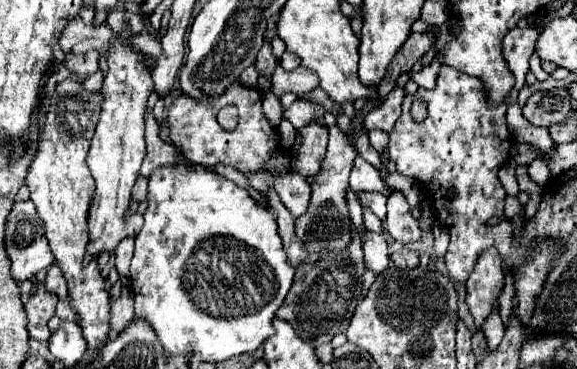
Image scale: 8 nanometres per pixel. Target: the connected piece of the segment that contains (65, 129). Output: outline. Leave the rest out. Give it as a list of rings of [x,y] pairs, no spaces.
[[[64,79],[62,83],[56,83],[56,89],[48,101],[42,141],[38,143],[36,157],[26,177],[30,199],[34,201],[36,211],[44,223],[46,239],[56,259],[54,263],[62,269],[62,275],[68,281],[70,305],[80,317],[78,323],[82,327],[88,349],[94,353],[100,353],[110,333],[110,293],[106,291],[104,277],[98,271],[98,259],[90,259],[88,265],[82,265],[90,241],[86,221],[94,197],[94,179],[90,177],[86,155],[98,123],[98,109],[98,93],[82,89],[80,81]]]

